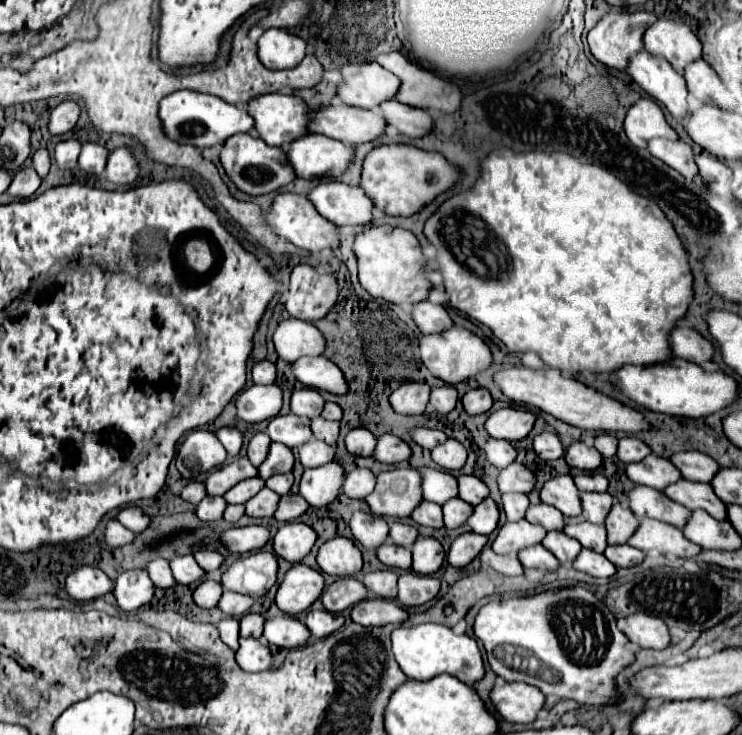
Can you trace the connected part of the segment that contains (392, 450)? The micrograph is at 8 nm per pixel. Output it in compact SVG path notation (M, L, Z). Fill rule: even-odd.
M381 435L377 437L377 447L373 451L373 457L381 463L393 465L399 461L405 461L411 457L411 449L405 441L401 441L395 435Z

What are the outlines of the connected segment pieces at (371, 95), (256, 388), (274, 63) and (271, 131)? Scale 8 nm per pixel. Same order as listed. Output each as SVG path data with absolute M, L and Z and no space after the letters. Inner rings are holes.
M343 63L337 69L343 83L337 87L337 97L345 105L375 109L381 101L393 99L399 79L379 63Z
M275 383L251 385L237 395L235 409L239 419L247 423L259 423L275 417L281 409L281 403L283 403L283 395Z
M267 29L257 41L257 57L267 69L293 69L307 53L307 43L283 29Z
M267 93L251 97L247 113L255 119L253 129L267 145L285 145L307 131L307 109L295 95Z

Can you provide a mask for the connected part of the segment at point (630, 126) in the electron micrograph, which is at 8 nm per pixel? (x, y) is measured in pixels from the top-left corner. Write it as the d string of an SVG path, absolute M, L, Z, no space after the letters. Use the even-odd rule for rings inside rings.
M641 97L635 105L629 107L623 129L629 137L629 141L639 149L645 149L647 141L653 137L677 139L677 133L665 121L663 111L649 97Z

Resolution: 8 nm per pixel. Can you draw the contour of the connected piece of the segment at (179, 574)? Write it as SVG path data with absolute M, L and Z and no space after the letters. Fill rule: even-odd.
M181 555L181 557L175 557L169 561L169 567L171 567L171 573L175 577L177 583L193 583L197 581L201 575L203 575L203 569L195 563L193 555Z

